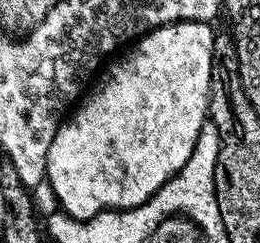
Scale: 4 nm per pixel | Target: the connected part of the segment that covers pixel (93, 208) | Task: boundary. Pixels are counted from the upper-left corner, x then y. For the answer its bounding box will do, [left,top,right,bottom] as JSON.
[45,21,216,219]

